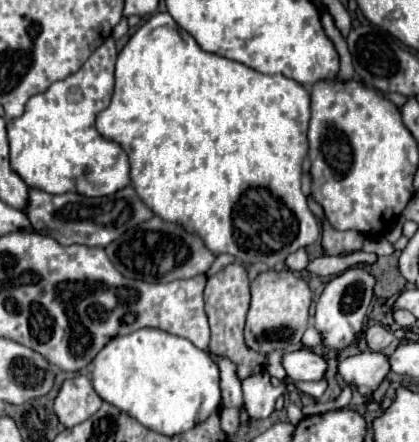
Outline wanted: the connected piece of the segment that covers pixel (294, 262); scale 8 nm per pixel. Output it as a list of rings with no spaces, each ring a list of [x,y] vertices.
[[[297,250],[295,254],[289,254],[287,260],[285,260],[285,264],[287,264],[287,268],[291,272],[303,272],[307,268],[307,264],[309,264],[307,252],[305,250]]]

